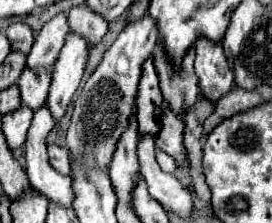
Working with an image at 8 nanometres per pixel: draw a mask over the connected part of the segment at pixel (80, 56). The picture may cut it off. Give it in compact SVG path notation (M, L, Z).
M78 33L66 35L64 47L60 49L60 55L54 63L54 75L52 75L50 95L48 95L48 107L56 119L64 115L72 95L76 93L82 81L90 49L92 45L86 43L82 35Z

